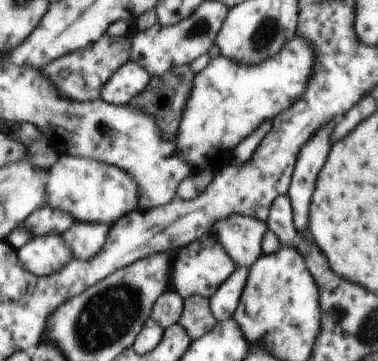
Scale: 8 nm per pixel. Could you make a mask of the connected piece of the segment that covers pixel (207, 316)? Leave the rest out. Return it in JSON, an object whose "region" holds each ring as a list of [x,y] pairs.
{"region":[[[191,296],[182,300],[184,310],[178,324],[192,341],[209,332],[217,321],[210,313],[209,301],[206,298]]]}

